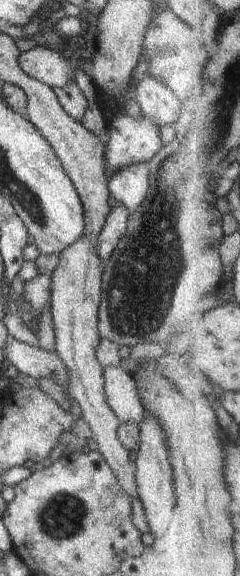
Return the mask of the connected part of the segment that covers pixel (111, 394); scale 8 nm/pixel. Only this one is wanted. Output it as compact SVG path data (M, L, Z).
M104 367L104 395L110 409L121 423L133 423L138 427L144 421L143 408L136 380L124 367Z

